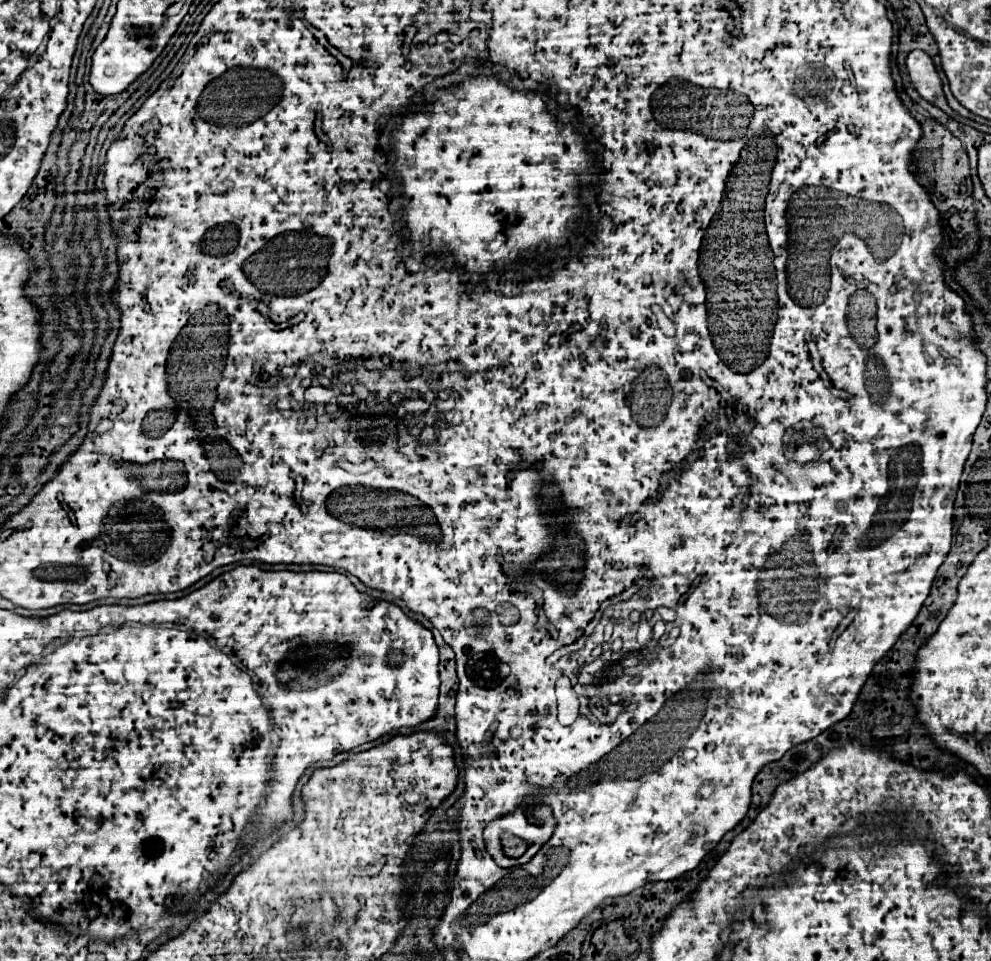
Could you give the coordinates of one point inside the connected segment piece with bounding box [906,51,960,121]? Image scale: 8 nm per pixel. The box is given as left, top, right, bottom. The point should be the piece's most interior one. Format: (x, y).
(922, 70)

